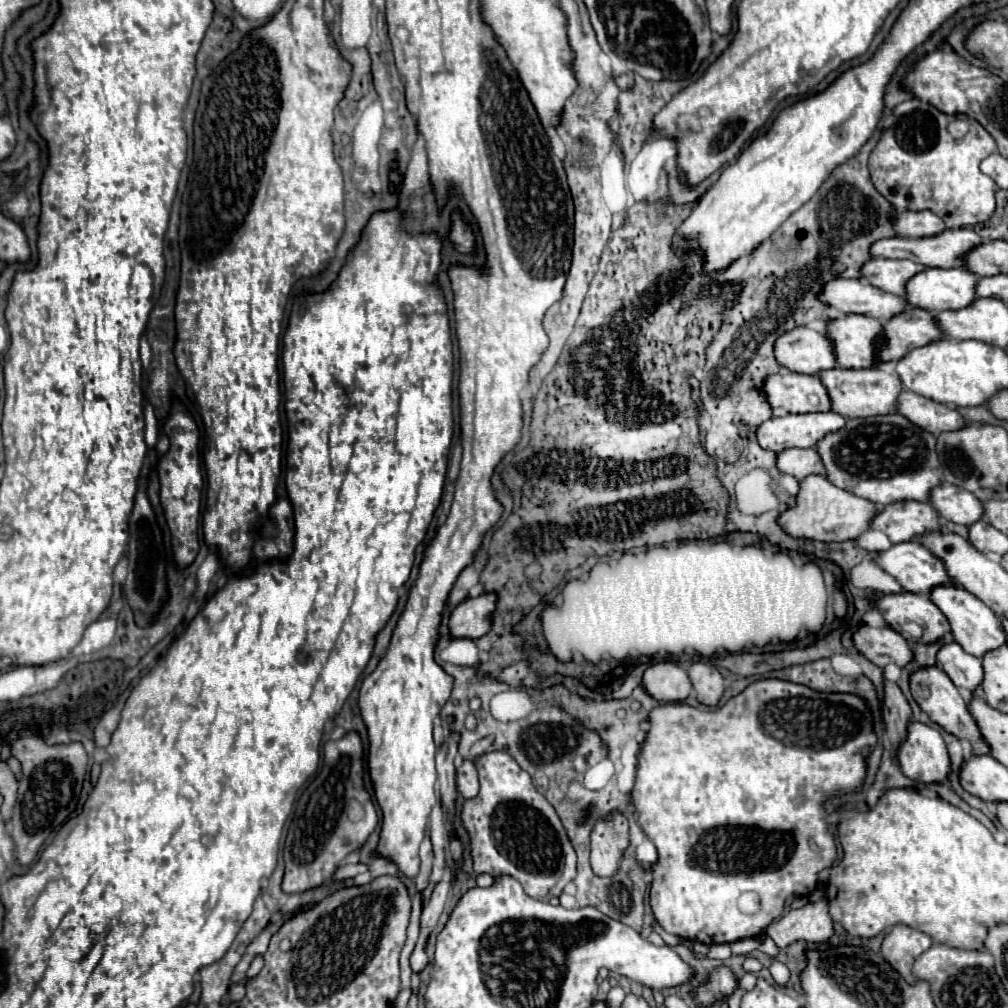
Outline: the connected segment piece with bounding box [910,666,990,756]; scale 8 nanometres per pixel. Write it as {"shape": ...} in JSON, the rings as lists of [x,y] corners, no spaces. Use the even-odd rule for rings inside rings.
{"shape":[[[938,666],[918,670],[918,672],[912,676],[912,680],[910,680],[910,690],[912,690],[912,696],[914,696],[914,700],[918,702],[918,706],[930,716],[932,722],[936,722],[940,728],[944,728],[946,732],[950,732],[950,734],[956,736],[958,740],[970,742],[974,756],[990,754],[990,746],[988,746],[988,742],[982,738],[982,732],[980,732],[976,720],[972,718],[966,700],[960,696],[958,688],[952,684],[952,680],[946,676],[944,670],[940,670]]]}

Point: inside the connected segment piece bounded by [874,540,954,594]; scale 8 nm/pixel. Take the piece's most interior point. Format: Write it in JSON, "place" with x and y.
{"place":[915,567]}

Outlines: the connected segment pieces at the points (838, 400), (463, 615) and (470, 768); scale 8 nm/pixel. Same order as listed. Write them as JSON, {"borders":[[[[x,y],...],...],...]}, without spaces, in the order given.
{"borders":[[[[892,364],[884,368],[876,368],[876,372],[864,370],[844,370],[832,368],[832,372],[818,374],[832,396],[832,410],[840,412],[846,418],[870,418],[870,416],[884,416],[898,410],[898,398],[904,390],[902,380]]],[[[486,592],[458,604],[450,614],[450,634],[454,638],[482,638],[490,632],[490,618],[496,608],[496,594]]],[[[464,760],[456,770],[456,788],[464,798],[478,794],[478,772],[472,760]]]]}

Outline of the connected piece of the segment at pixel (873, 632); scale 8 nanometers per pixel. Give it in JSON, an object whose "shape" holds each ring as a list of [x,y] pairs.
{"shape":[[[862,626],[854,634],[856,648],[876,666],[884,668],[886,664],[898,664],[900,668],[908,666],[914,660],[914,652],[906,638],[902,638],[892,628],[872,628]]]}

